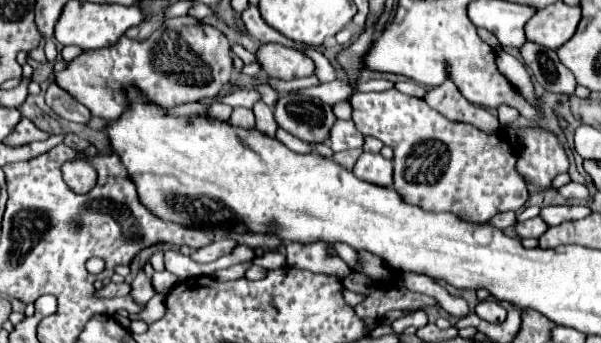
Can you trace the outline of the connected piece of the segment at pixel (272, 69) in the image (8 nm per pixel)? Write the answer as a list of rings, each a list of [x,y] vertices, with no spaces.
[[[265,43],[255,53],[257,63],[265,71],[265,75],[275,79],[295,79],[295,77],[309,77],[313,75],[313,61],[289,47],[279,43]]]

